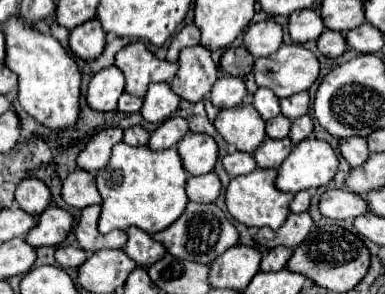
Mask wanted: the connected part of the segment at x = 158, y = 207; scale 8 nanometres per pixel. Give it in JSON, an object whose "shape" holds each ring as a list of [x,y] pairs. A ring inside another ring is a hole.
{"shape":[[[124,142],[116,144],[112,148],[112,158],[110,158],[108,166],[98,170],[98,174],[96,174],[96,184],[98,184],[100,196],[102,196],[102,214],[100,214],[98,230],[102,234],[108,234],[114,228],[128,230],[130,226],[138,226],[148,234],[156,234],[156,232],[164,230],[166,226],[174,224],[182,216],[182,212],[186,210],[186,204],[188,204],[188,196],[184,190],[186,180],[188,180],[188,172],[184,170],[182,158],[176,152],[176,148],[152,152],[146,146],[144,148],[132,148]]]}

